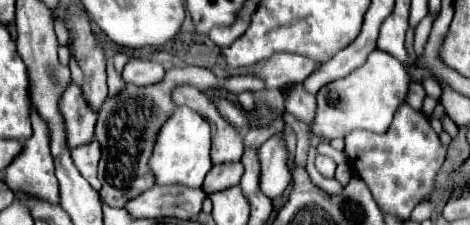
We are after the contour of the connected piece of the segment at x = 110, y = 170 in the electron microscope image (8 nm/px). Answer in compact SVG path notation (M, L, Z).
M186 65L186 67L168 69L164 81L160 81L158 85L148 85L148 87L126 85L126 89L118 97L108 97L108 101L100 109L98 123L96 123L96 139L102 145L102 159L98 167L98 179L102 181L102 189L100 189L102 203L110 207L124 207L126 201L138 197L140 193L144 193L154 185L154 177L146 163L152 153L152 143L156 133L160 131L160 127L164 125L164 121L170 117L174 109L170 93L176 85L182 85L182 83L190 83L200 91L208 91L214 87L222 87L232 93L264 89L264 81L258 77L218 79L208 69Z

